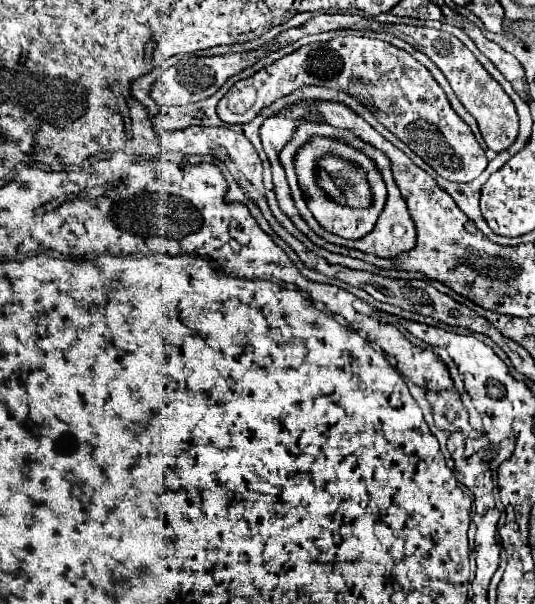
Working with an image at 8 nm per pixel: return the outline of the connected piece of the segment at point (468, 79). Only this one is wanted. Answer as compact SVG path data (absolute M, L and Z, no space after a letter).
M387 25L387 33L393 33L395 37L407 41L409 45L423 51L447 77L451 83L451 89L459 97L459 101L465 105L465 109L475 117L481 135L487 143L487 147L495 153L501 153L513 145L519 133L519 117L515 111L513 101L503 91L503 87L483 69L483 65L477 61L477 57L451 33L427 29L427 27L411 27L411 25Z

